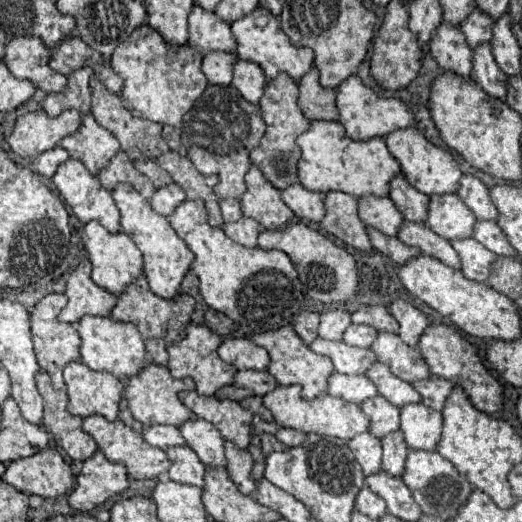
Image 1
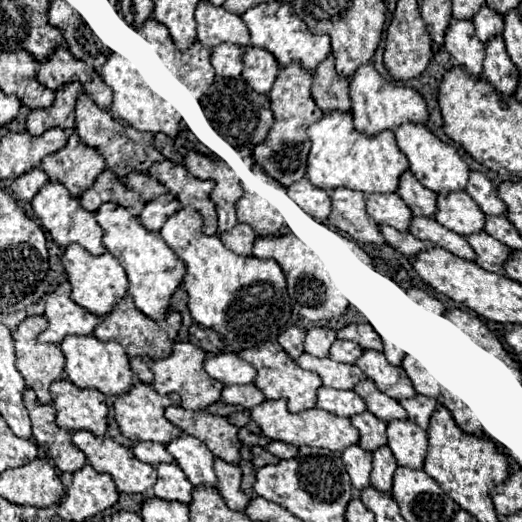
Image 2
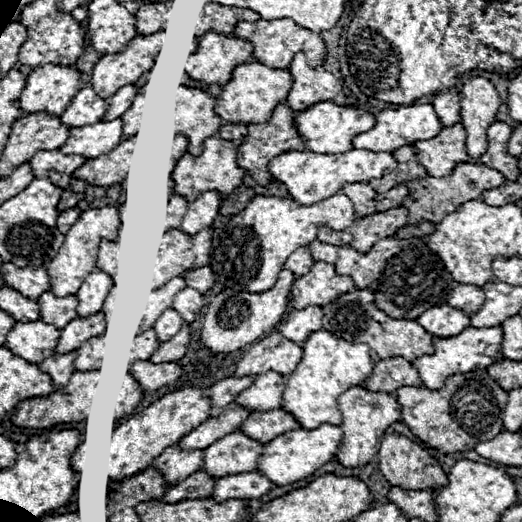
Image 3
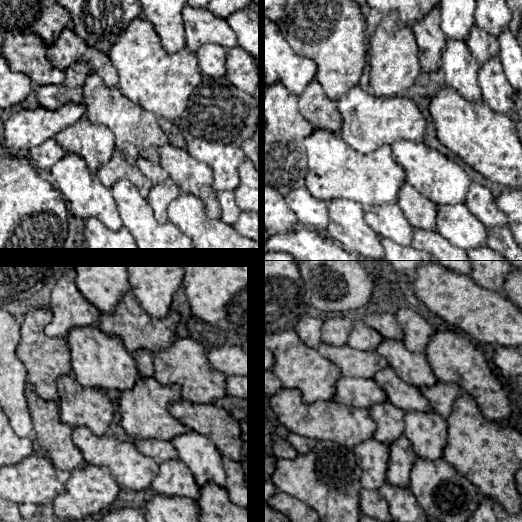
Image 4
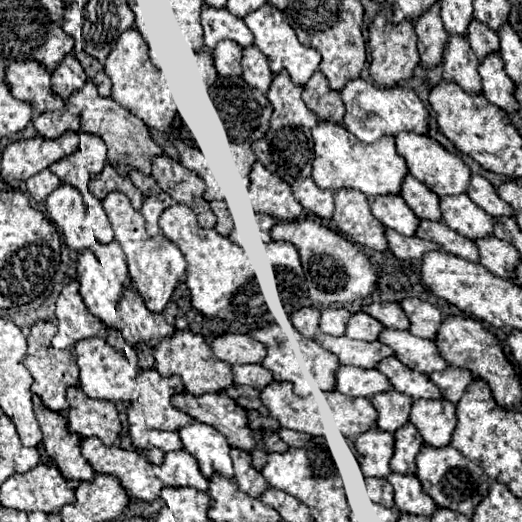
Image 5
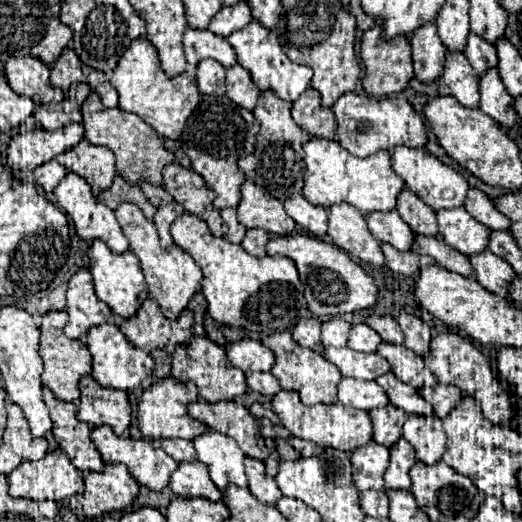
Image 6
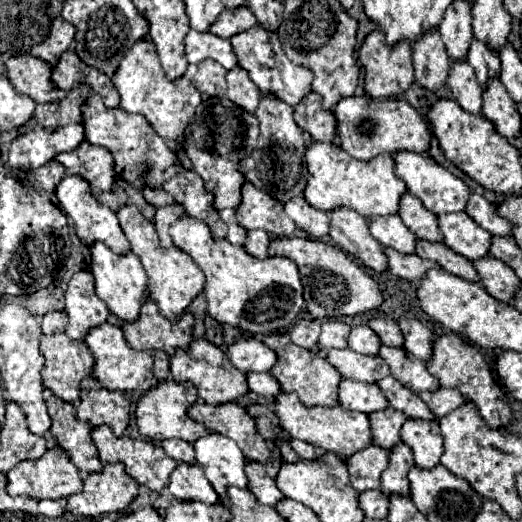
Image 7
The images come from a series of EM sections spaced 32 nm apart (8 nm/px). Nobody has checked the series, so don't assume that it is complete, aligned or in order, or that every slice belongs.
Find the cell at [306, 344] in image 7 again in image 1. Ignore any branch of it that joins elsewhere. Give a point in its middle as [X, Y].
[306, 324]

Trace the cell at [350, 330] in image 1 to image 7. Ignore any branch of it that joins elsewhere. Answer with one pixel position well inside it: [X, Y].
[363, 340]

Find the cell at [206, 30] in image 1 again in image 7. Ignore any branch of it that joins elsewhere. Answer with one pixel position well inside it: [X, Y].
[201, 45]

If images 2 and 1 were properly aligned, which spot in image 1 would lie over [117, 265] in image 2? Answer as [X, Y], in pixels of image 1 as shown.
[133, 249]

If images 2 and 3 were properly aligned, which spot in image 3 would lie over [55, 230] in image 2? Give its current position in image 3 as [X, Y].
[398, 116]

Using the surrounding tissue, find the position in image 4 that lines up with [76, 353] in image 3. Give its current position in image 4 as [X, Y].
[420, 385]

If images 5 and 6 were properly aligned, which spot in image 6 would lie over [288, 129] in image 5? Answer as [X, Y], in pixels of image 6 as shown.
[278, 144]

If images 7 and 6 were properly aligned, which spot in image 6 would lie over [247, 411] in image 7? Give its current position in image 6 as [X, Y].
[248, 411]

